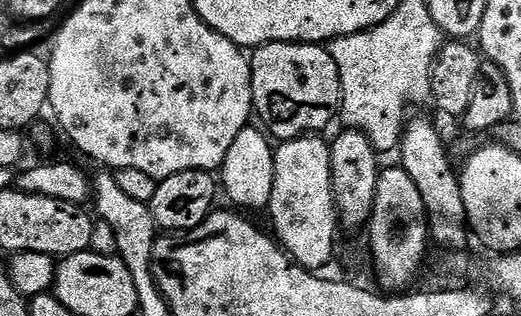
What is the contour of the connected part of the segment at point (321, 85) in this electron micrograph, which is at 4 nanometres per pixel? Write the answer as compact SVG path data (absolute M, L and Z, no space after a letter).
M275 41L257 45L250 57L252 63L252 107L259 124L277 142L292 141L295 137L319 134L340 111L340 76L334 59L320 43L302 41Z

